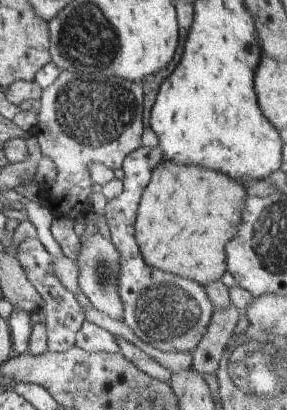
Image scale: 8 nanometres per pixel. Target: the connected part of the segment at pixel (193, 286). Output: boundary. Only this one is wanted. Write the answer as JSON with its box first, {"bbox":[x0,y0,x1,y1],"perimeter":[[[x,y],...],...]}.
{"bbox":[103,146,215,353],"perimeter":[[[141,146],[125,157],[122,161],[123,191],[107,202],[103,211],[111,233],[111,241],[119,250],[121,258],[118,292],[124,309],[122,320],[133,329],[133,333],[141,341],[161,351],[192,353],[203,339],[215,309],[206,288],[198,281],[152,268],[140,252],[135,224],[143,190],[149,185],[152,176],[149,151],[148,147]]]}

